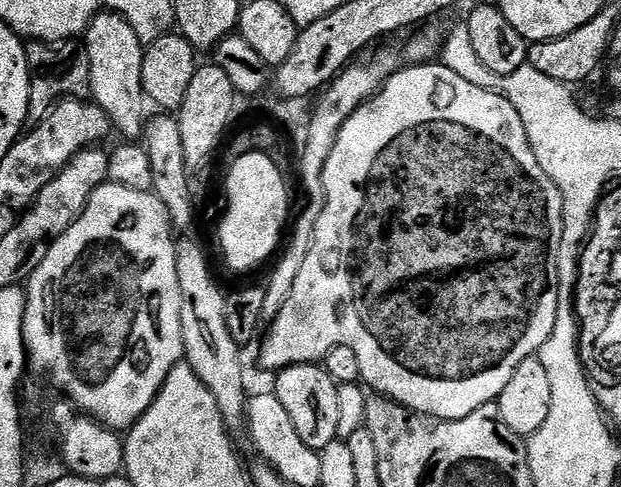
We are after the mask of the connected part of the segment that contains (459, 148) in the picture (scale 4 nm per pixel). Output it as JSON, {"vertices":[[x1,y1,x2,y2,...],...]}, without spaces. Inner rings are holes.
{"vertices":[[429,62,417,64,415,66,401,67,394,75,385,82,383,88,376,93,372,99,367,100,355,114,349,118,342,126,334,142,334,148,330,150,330,156,326,158,324,167,324,209,316,223,314,238,310,246,310,254,306,254,306,262,302,262,302,270,298,270,298,276,294,280,293,289,290,290,285,304,280,308,276,317,270,320,272,329,268,332,268,337,264,340,264,345,260,348,260,364,264,368,289,368,295,364,314,364,323,361,324,355,334,346,350,346,354,354,358,357,361,381,369,384,373,393,387,396,390,400,395,400,403,408,408,408,411,412,418,412,422,416,441,420,461,420,466,418,466,414,474,414,482,406,499,401,502,390,506,390,506,382,518,370,518,366,528,356,536,356,540,348,550,338,554,330,554,322,558,318,558,242,562,242,562,194,554,182,538,166,538,158,534,158,534,150,526,138,526,126,522,126,522,118,518,118,518,110,499,92,491,92,482,86,474,86,474,82,466,82,466,78,458,78,454,70,450,70,442,62]]}

